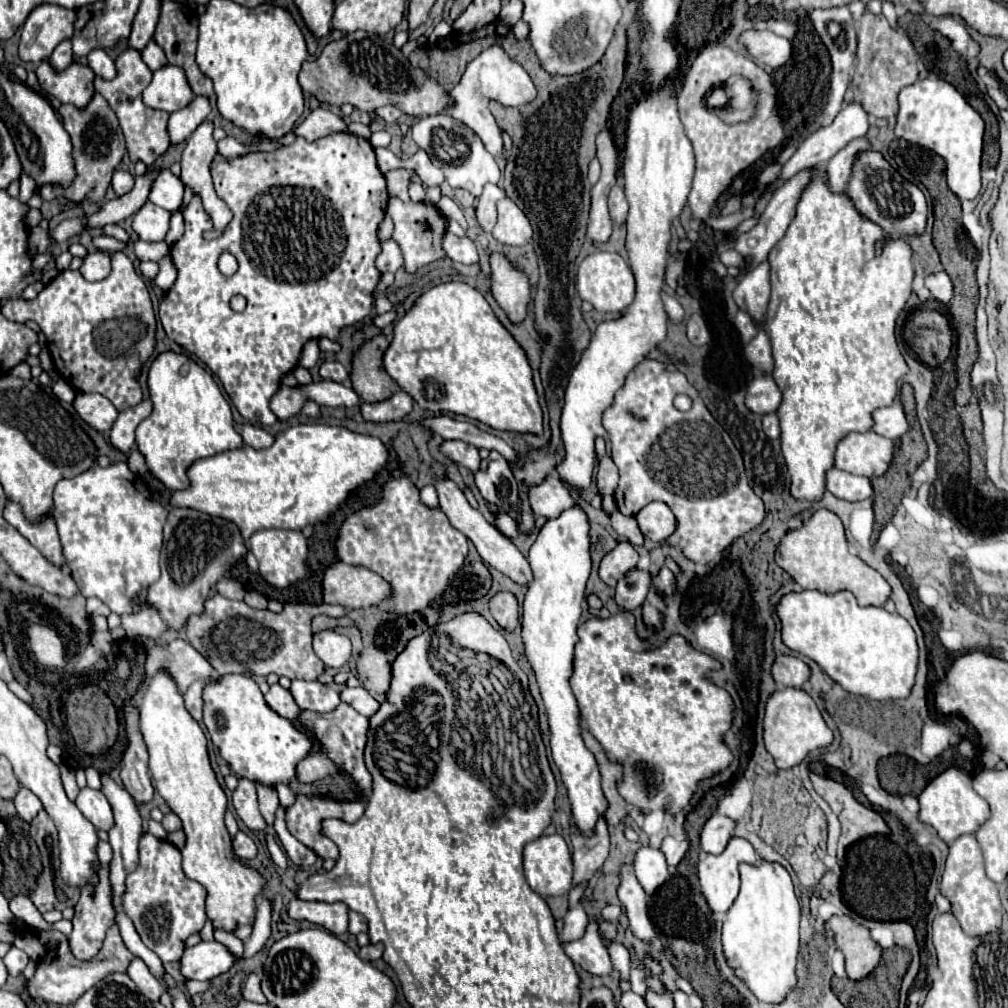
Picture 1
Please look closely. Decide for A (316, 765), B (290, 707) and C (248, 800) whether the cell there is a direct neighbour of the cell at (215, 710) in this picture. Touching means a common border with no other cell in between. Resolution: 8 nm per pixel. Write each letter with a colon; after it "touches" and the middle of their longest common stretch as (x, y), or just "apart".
A: touches (299, 762)
B: touches (275, 711)
C: touches (247, 779)

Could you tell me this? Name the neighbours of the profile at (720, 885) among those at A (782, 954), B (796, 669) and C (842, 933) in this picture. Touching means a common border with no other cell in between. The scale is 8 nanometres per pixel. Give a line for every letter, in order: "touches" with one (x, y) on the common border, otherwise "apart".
A: touches (740, 880)
B: apart
C: apart

